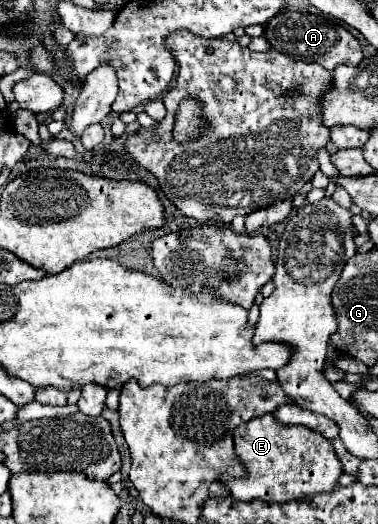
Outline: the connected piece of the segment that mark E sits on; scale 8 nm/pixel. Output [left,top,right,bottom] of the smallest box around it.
[226,414,342,504]

